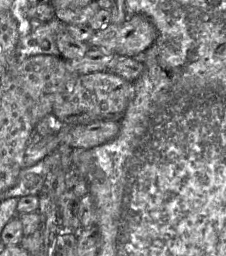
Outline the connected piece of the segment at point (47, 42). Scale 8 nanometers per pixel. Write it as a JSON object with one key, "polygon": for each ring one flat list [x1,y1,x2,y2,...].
{"polygon":[[56,18,46,23,34,22,31,32,24,37,19,37,16,49,18,61,35,55,59,56,56,35,64,30,65,26]]}

